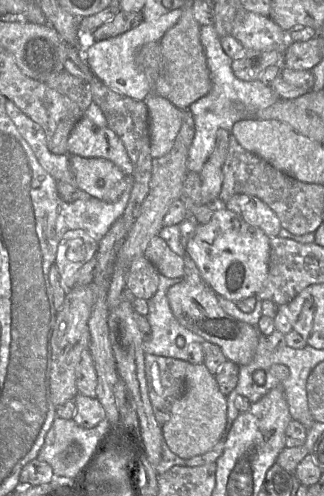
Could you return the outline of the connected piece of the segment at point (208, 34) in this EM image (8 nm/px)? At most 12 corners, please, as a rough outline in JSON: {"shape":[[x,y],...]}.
{"shape":[[214,25],[201,26],[212,89],[188,108],[195,136],[188,170],[199,173],[219,128],[280,98],[234,75]]}

